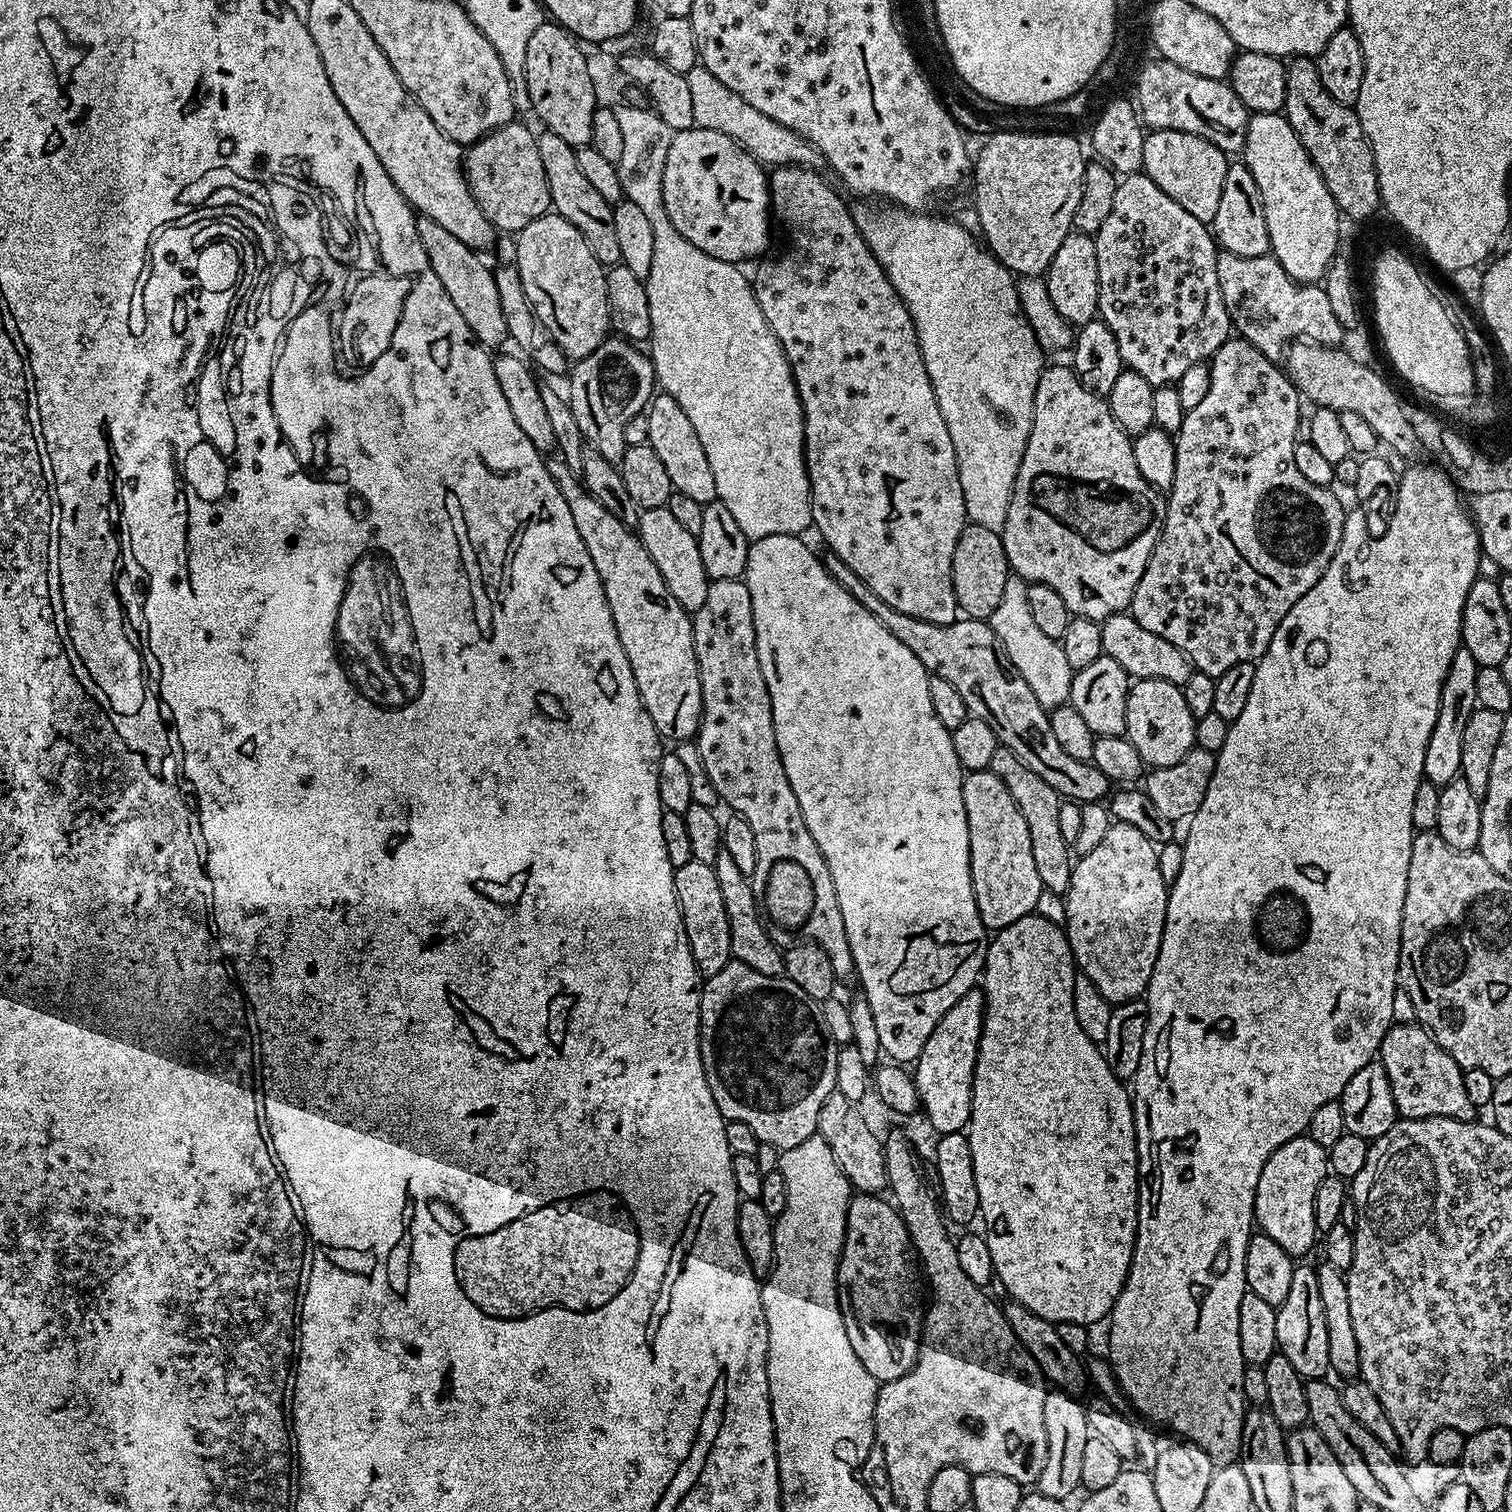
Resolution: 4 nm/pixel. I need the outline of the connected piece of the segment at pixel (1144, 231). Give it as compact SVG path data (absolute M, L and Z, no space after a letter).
M1133 174L1117 183L1114 206L1094 239L1100 283L1098 316L1110 326L1118 341L1118 354L1122 354L1125 369L1142 374L1153 388L1161 388L1164 384L1179 382L1190 366L1211 361L1234 329L1218 286L1218 245L1209 225L1194 218L1190 210L1182 210L1150 177Z

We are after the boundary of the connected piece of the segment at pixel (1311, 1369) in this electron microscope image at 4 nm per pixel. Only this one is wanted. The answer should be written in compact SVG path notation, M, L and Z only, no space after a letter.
M1300 1262L1296 1264L1294 1279L1290 1281L1290 1291L1286 1293L1286 1302L1276 1309L1278 1318L1279 1355L1290 1361L1290 1366L1298 1370L1305 1381L1324 1380L1330 1372L1330 1345L1326 1338L1326 1314L1322 1310L1322 1293L1318 1291L1318 1278L1313 1265Z

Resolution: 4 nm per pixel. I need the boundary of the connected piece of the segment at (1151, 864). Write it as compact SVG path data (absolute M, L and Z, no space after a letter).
M1114 822L1110 826L1110 830L1106 830L1102 842L1098 842L1098 846L1094 846L1094 850L1090 850L1090 854L1079 857L1072 866L1072 881L1068 887L1064 902L1066 931L1068 933L1068 941L1072 947L1072 957L1076 959L1077 969L1082 973L1083 979L1096 989L1097 997L1112 1006L1125 1004L1127 1000L1141 999L1147 993L1148 983L1154 974L1154 962L1160 953L1160 943L1164 933L1164 919L1166 918L1169 890L1169 885L1162 878L1162 874L1158 874L1157 851L1157 845L1152 844L1150 838L1146 838L1146 834L1141 834L1140 831L1134 830L1134 826L1126 826L1125 824Z

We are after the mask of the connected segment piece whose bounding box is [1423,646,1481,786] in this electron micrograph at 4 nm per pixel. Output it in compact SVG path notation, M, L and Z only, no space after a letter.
M1462 646L1454 654L1454 658L1450 658L1450 670L1444 679L1442 698L1438 706L1438 722L1434 722L1434 730L1426 746L1423 779L1429 780L1431 784L1443 786L1460 776L1462 733L1466 730L1466 722L1470 722L1470 714L1474 714L1478 707L1476 687L1480 667L1481 665L1476 663L1474 654L1470 654L1470 650Z

